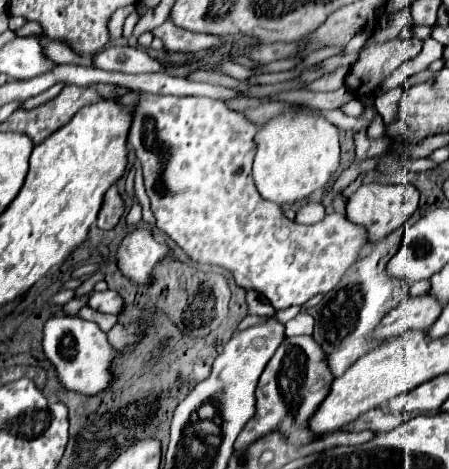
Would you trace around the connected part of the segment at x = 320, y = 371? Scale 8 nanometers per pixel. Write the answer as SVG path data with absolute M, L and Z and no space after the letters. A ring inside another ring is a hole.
M310 335L286 337L284 343L280 343L276 355L268 361L268 367L260 375L256 387L256 415L246 423L244 431L236 439L234 449L238 453L244 451L248 443L264 437L274 429L284 431L292 445L306 445L312 441L312 433L306 429L306 423L322 399L328 395L332 383L332 375L324 365L324 357L324 351ZM318 381L322 381L322 387L316 389Z

